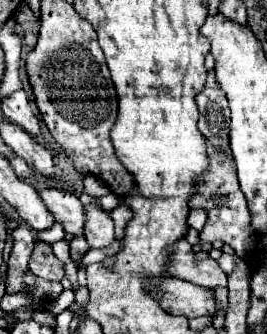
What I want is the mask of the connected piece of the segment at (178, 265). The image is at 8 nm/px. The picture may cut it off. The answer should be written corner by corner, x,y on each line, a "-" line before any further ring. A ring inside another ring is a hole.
179,239
167,249
167,273
177,279
185,279
193,285
203,285
207,289
227,287
227,275
221,271
219,263
213,259
197,263
193,259
193,249
185,239

